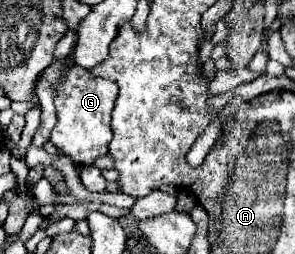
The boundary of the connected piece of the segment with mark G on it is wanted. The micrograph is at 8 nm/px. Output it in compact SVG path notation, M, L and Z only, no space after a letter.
M70 67L64 77L56 83L56 125L52 129L52 145L56 145L64 155L70 157L80 166L91 165L96 158L106 155L108 143L112 141L110 115L114 109L114 101L118 97L118 85L114 81L94 77L88 69Z

